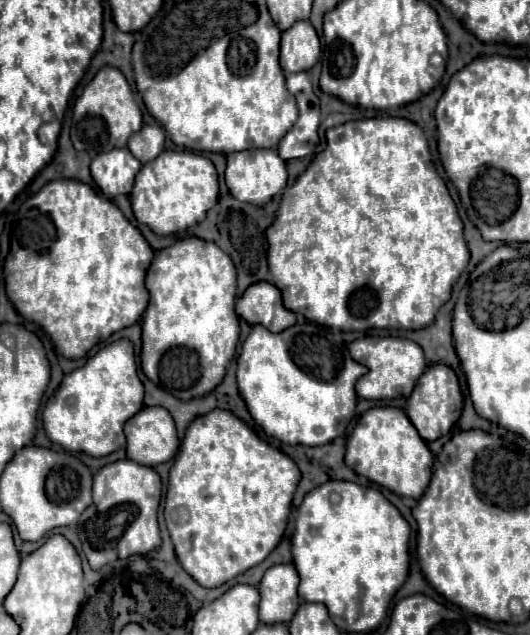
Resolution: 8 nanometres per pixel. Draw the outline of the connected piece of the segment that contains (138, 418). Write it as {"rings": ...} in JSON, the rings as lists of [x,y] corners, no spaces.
{"rings":[[[142,407],[126,421],[128,459],[154,467],[170,461],[178,451],[178,435],[172,415],[164,407]]]}

